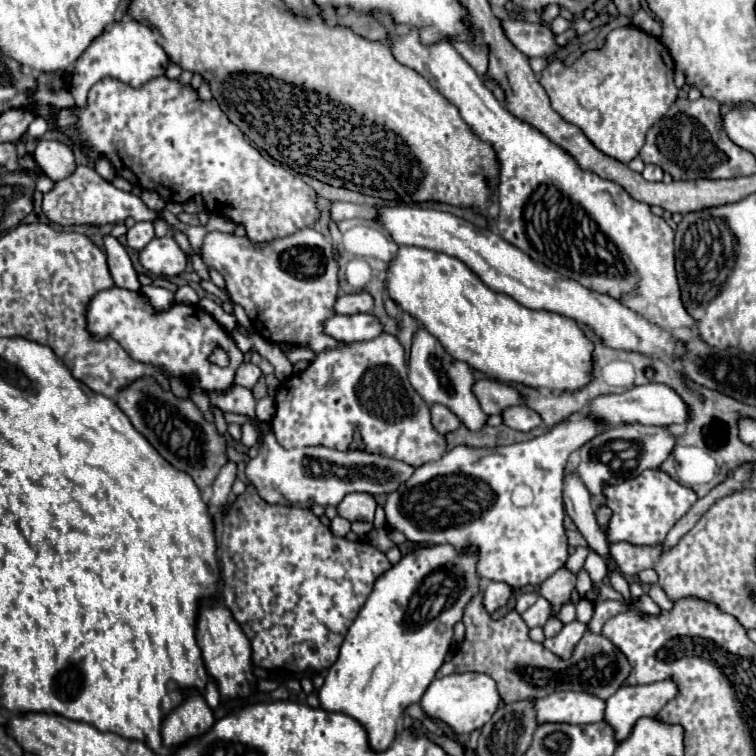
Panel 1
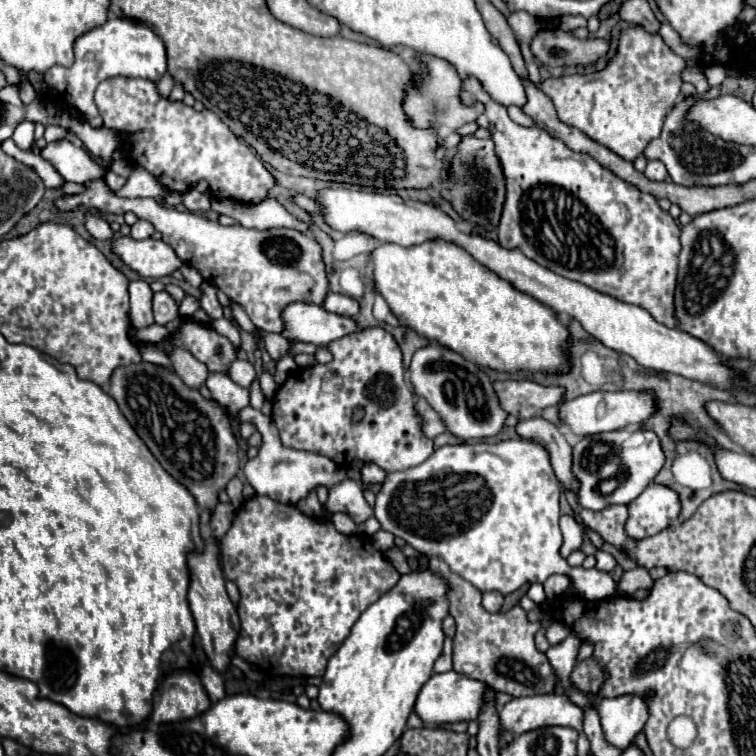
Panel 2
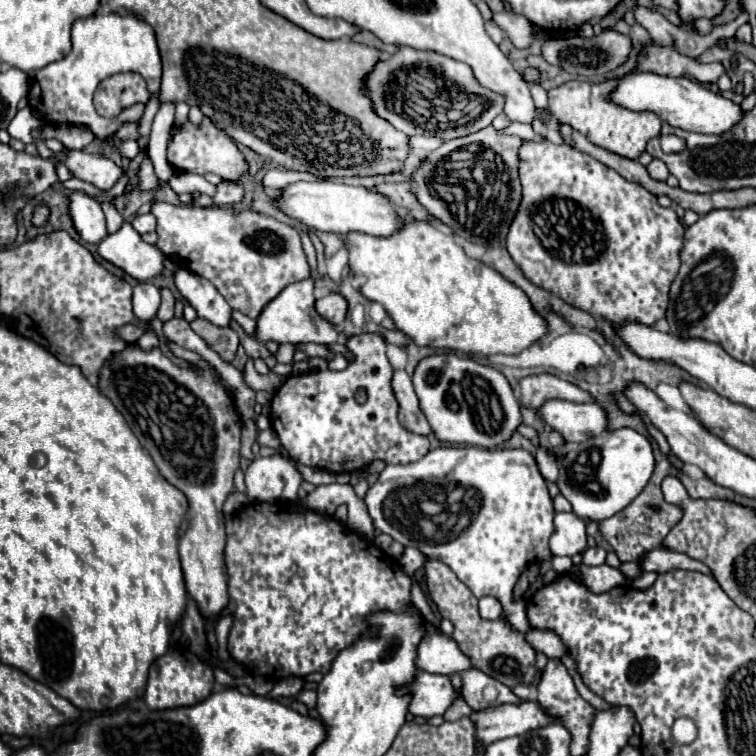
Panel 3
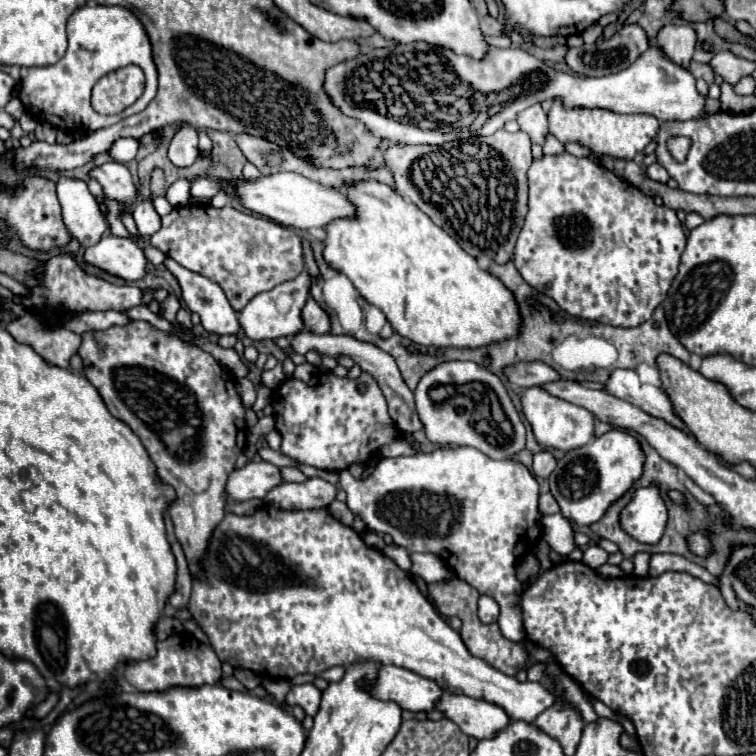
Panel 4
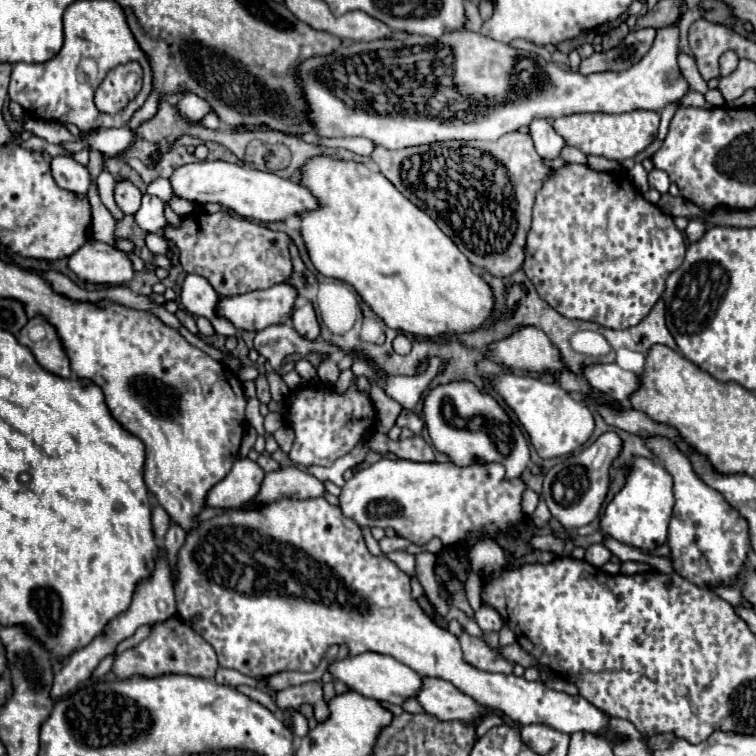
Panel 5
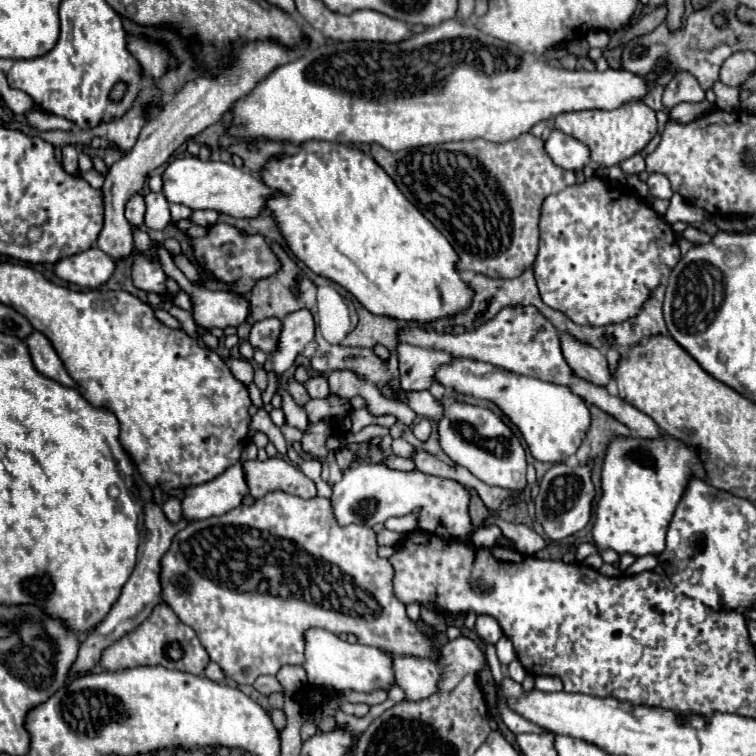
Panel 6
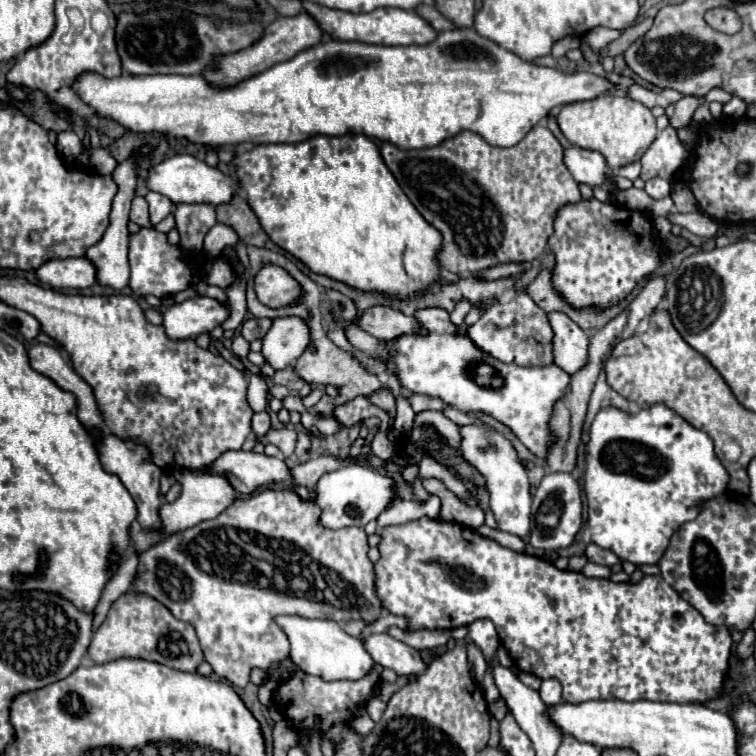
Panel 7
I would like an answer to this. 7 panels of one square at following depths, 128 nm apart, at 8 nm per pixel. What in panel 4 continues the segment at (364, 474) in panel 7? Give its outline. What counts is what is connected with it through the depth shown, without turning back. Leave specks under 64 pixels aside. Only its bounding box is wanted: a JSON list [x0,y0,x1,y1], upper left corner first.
[340,446,540,642]

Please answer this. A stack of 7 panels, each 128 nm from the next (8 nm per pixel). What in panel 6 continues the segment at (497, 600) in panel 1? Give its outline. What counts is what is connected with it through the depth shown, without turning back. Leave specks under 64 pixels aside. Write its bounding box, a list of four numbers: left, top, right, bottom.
[476,616,502,644]

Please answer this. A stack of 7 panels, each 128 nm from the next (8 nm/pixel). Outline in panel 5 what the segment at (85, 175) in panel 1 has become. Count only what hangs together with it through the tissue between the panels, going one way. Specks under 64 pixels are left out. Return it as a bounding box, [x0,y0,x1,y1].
[164,212,292,296]

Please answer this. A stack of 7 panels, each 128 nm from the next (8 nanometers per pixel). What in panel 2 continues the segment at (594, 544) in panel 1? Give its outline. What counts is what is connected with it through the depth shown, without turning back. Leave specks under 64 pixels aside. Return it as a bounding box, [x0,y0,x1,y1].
[516,416,578,492]

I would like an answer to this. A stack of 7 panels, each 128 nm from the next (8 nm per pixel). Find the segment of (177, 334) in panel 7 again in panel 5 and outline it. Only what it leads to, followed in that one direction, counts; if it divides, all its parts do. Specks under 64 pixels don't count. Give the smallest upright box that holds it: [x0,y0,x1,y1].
[146,234,296,330]

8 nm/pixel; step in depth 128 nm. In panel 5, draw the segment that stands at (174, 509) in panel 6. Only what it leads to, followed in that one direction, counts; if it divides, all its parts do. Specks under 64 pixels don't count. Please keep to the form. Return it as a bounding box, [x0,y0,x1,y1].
[164,520,186,568]

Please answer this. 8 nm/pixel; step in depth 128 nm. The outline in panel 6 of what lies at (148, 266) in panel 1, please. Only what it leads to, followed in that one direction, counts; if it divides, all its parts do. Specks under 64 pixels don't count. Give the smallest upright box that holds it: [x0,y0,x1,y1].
[54,248,116,288]

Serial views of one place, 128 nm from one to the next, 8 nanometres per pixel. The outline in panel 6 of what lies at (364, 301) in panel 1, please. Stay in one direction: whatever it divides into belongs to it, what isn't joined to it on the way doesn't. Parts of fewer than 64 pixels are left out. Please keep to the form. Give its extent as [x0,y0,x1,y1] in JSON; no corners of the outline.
[272,310,314,431]

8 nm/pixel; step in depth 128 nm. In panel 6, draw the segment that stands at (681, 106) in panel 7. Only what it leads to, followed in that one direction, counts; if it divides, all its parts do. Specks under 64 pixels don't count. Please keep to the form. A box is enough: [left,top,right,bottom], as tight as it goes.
[662,72,706,110]

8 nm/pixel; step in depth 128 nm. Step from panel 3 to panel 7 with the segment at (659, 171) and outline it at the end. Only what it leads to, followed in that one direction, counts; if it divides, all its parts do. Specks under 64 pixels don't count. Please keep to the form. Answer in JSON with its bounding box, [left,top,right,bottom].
[644,178,672,198]

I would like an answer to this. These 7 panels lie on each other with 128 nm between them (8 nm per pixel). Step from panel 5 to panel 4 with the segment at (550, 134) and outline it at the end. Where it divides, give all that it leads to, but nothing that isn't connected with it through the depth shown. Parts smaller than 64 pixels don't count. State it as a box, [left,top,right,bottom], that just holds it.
[518,104,548,146]

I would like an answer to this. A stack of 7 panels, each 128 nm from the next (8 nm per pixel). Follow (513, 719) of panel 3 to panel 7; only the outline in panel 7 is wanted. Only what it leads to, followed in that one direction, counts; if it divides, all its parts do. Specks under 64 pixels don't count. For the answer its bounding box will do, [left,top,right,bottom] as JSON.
[362,634,426,680]

